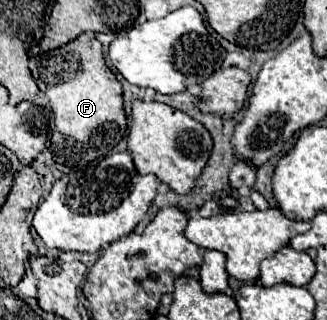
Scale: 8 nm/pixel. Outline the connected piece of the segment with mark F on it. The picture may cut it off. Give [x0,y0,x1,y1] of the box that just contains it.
[29,32,127,168]

